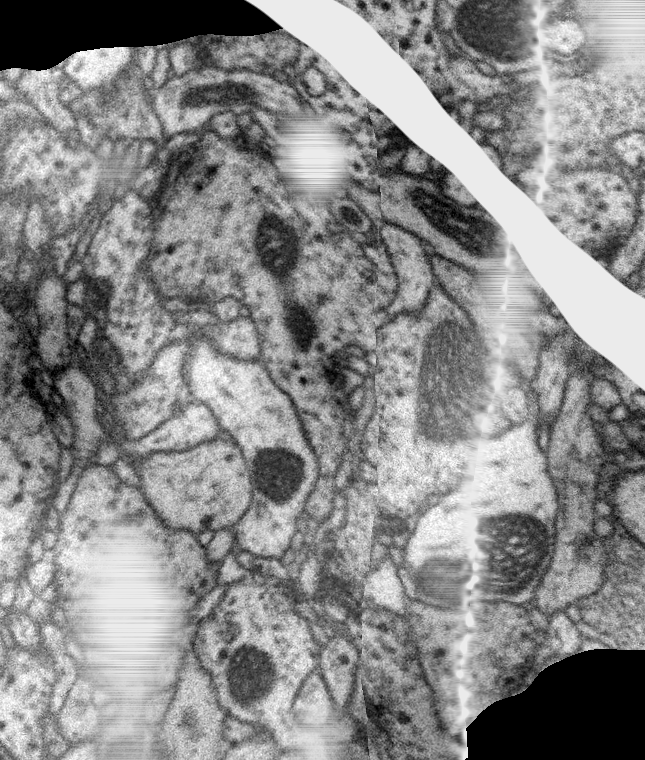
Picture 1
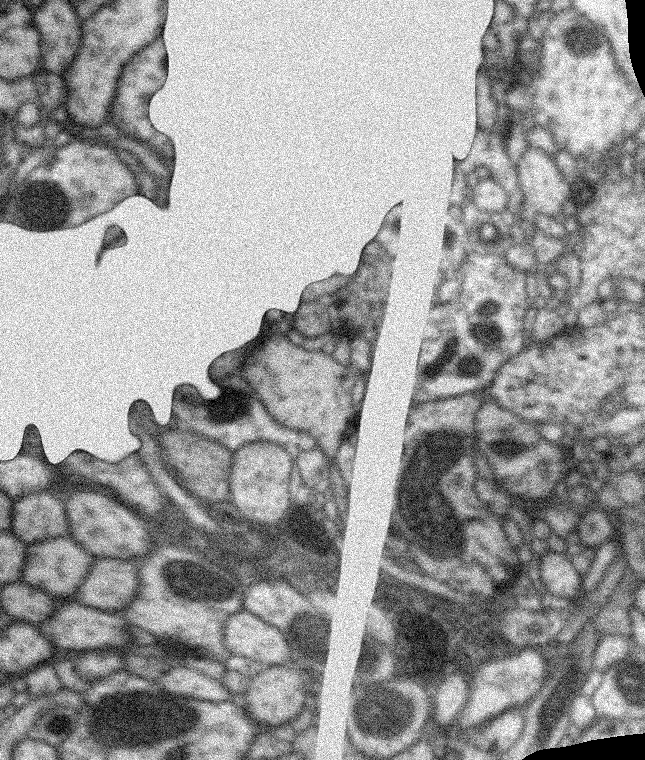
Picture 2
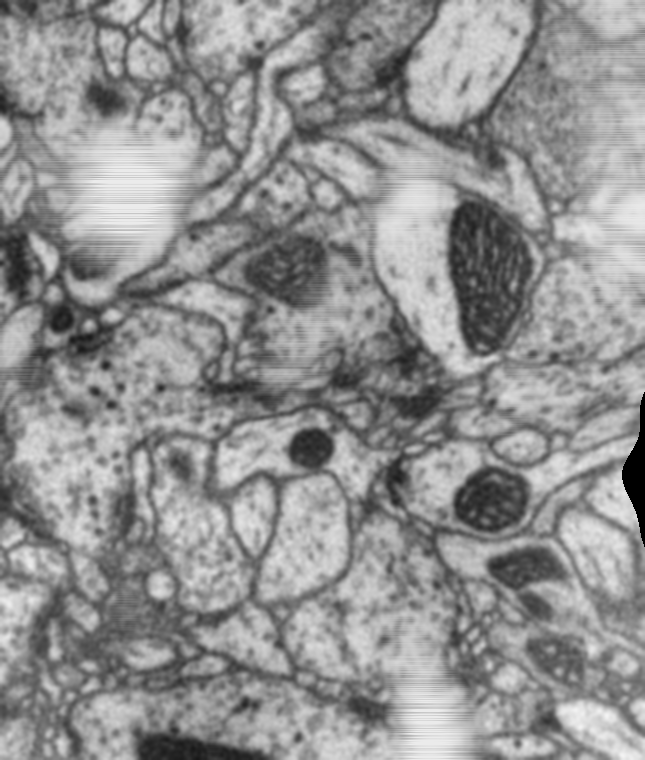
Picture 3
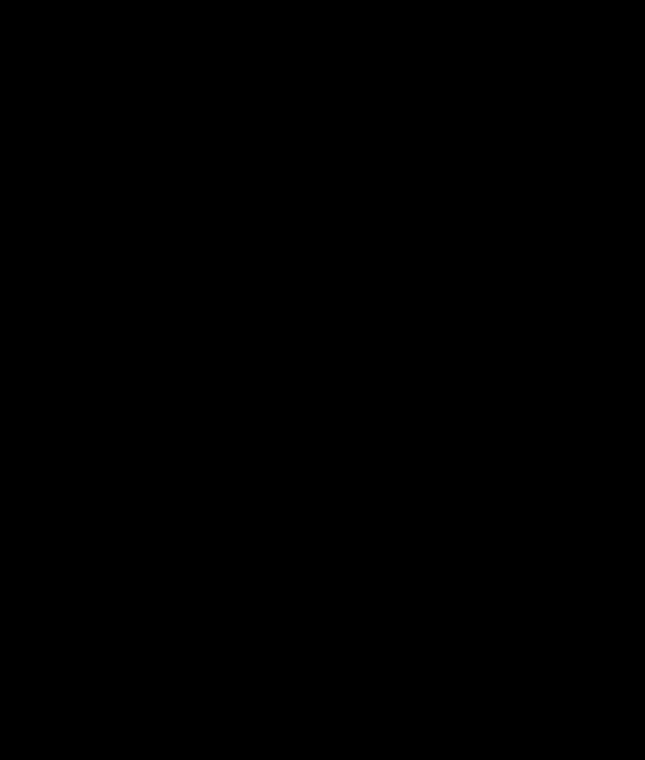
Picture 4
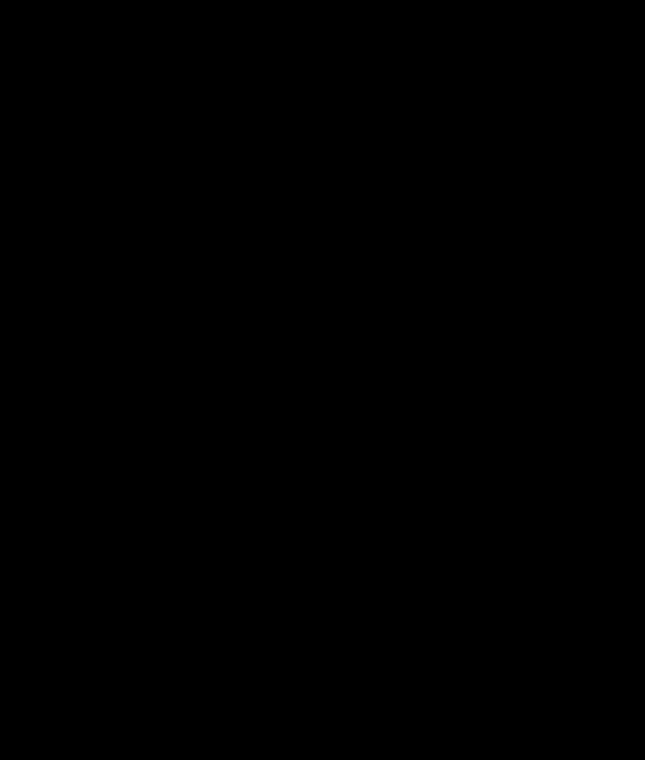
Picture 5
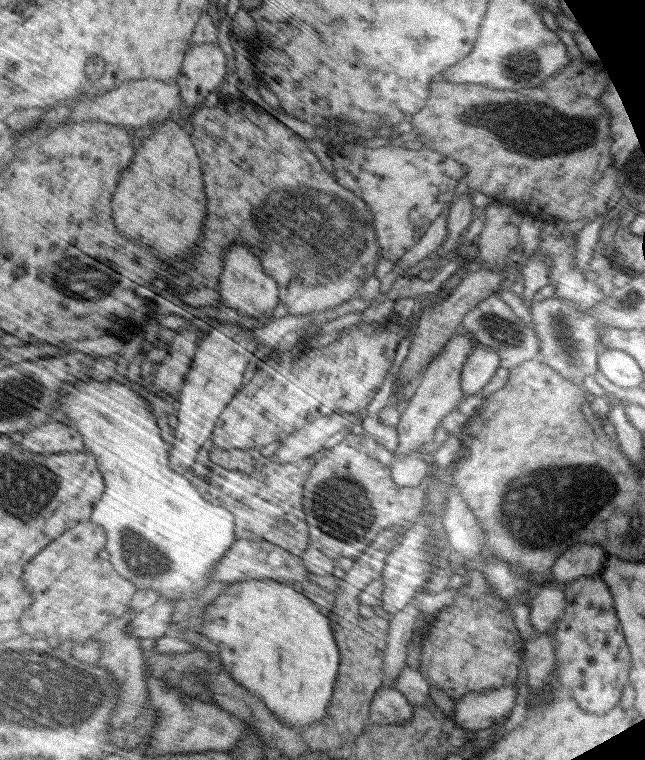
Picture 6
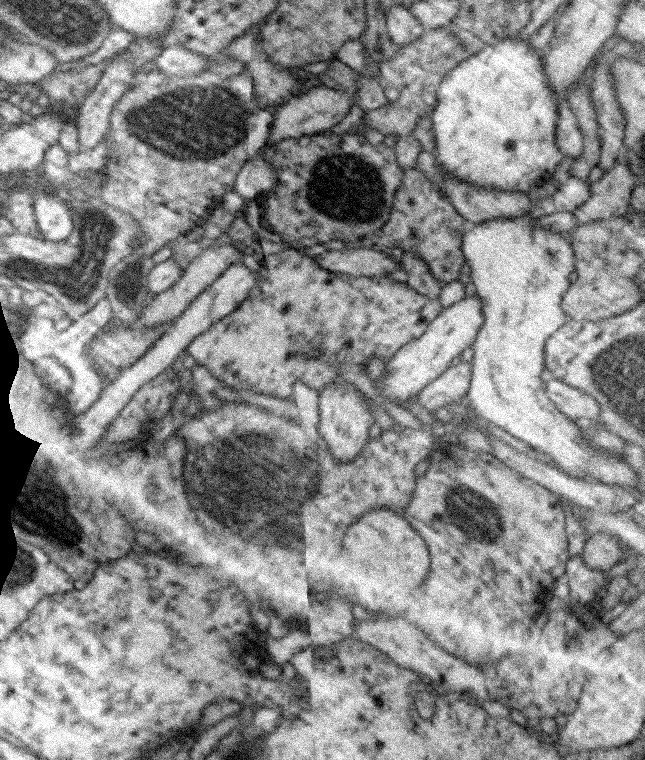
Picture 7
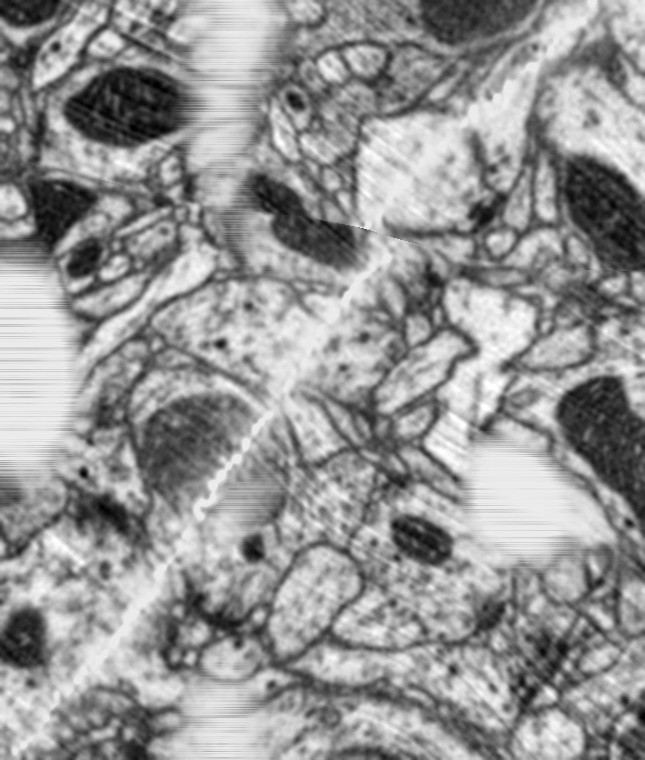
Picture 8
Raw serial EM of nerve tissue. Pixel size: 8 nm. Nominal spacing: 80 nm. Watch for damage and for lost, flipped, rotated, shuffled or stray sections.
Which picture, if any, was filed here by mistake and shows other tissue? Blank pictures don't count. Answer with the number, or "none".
2

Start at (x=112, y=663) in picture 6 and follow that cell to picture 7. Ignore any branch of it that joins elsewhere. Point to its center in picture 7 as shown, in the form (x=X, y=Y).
(x=610, y=196)

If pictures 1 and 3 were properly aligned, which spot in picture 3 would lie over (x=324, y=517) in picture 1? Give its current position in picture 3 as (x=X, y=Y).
(x=356, y=414)

